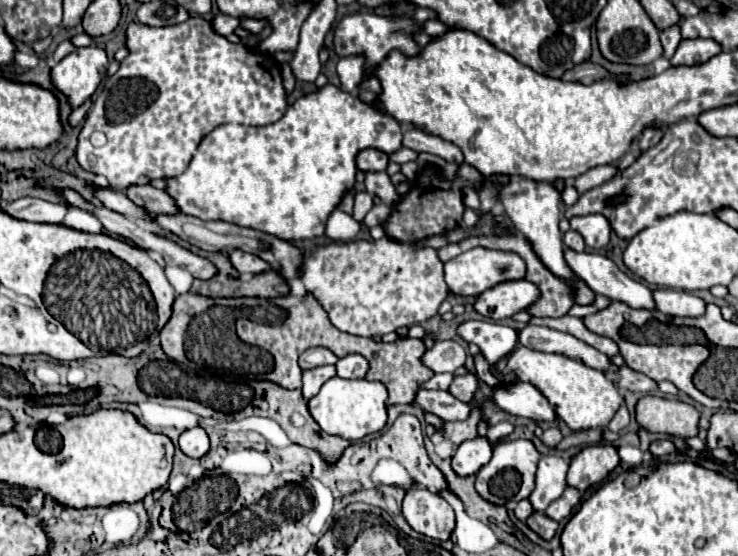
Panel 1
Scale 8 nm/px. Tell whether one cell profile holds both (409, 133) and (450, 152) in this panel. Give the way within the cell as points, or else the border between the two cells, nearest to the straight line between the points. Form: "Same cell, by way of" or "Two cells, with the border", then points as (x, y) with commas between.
Same cell, by way of (430, 143)

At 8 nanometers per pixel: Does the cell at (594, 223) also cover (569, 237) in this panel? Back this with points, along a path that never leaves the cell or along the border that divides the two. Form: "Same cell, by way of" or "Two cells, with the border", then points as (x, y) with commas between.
Two cells, with the border (571, 229), (575, 230), (576, 232), (579, 232), (582, 235), (582, 238), (584, 238), (584, 242), (587, 246), (587, 250)

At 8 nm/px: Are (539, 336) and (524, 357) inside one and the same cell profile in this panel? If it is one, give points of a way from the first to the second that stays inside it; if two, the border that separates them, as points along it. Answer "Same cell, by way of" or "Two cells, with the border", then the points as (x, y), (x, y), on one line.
Two cells, with the border (516, 344), (532, 348), (532, 350), (565, 354), (566, 356), (581, 360), (590, 368), (601, 370), (609, 376)

